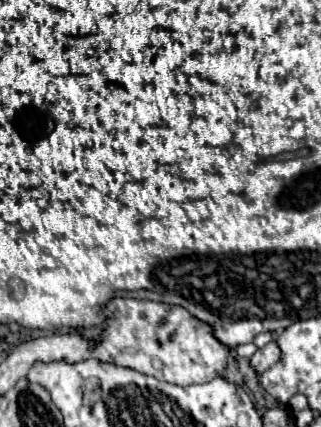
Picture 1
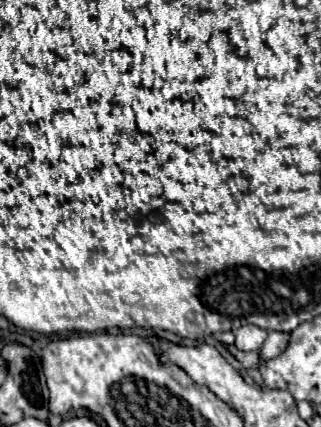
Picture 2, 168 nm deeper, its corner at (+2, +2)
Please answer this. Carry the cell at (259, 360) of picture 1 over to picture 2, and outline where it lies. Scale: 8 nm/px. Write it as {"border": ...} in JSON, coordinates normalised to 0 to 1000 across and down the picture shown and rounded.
{"border":[[[841,775],[835,794],[822,799],[822,813],[810,822],[810,841],[847,841],[866,836],[903,799],[903,780],[879,780],[879,775]]]}

